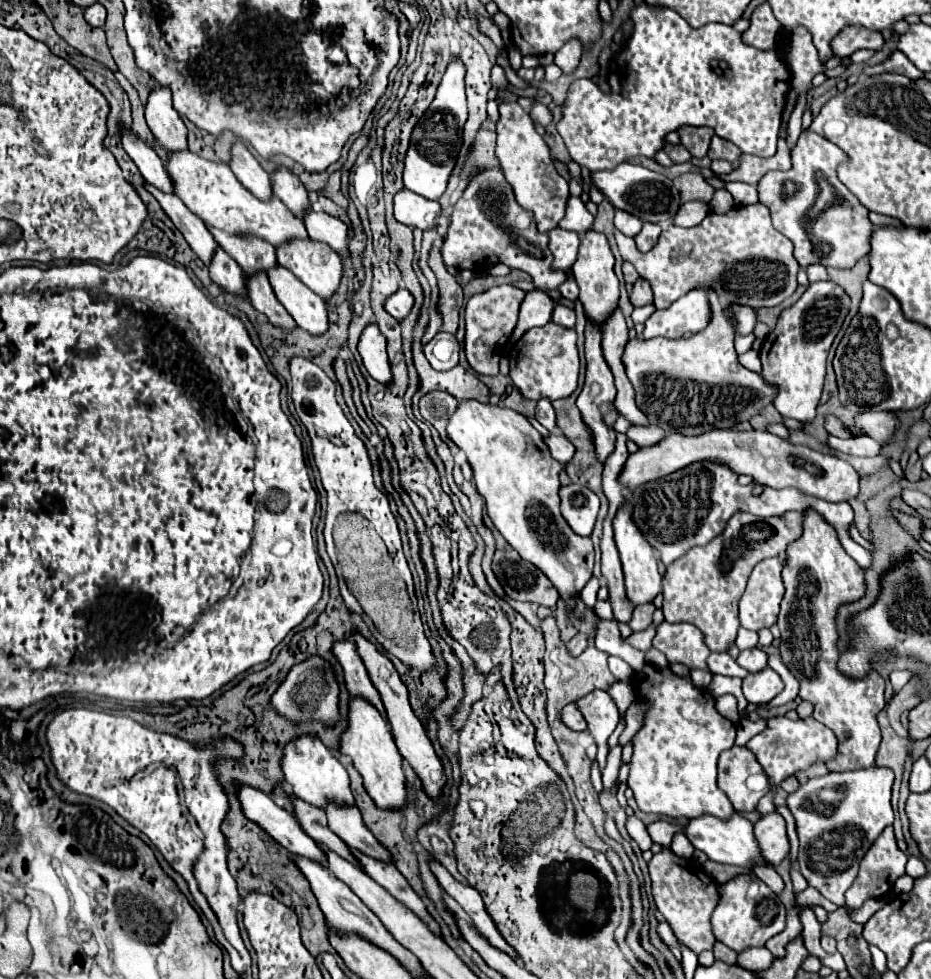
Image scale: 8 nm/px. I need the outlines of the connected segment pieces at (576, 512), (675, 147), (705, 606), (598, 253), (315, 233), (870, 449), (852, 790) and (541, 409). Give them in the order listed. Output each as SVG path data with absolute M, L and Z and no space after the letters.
M569 484L559 490L561 514L567 524L581 536L591 536L599 512L599 498L589 488Z
M667 144L667 146L663 146L663 150L669 154L669 158L671 158L675 164L691 160L691 154L689 154L681 144Z
M735 512L729 522L727 528L723 530L721 536L717 536L717 540L709 542L707 546L695 546L689 552L685 552L681 558L677 558L665 572L663 576L663 614L667 622L691 622L697 628L701 628L701 632L705 632L705 640L711 648L711 652L727 652L731 644L735 644L737 638L737 630L739 630L739 598L745 592L745 584L747 578L753 570L753 566L763 560L763 558L771 558L771 556L779 556L781 552L785 552L789 540L797 538L801 534L801 512L785 512L783 516L775 516L775 518L759 518L755 514L749 512Z
M587 230L581 238L577 262L573 264L573 276L581 290L579 300L585 306L585 314L587 314L587 318L597 320L597 324L601 324L601 320L605 320L609 308L615 308L617 300L619 300L619 278L613 272L613 264L615 264L615 256L611 252L607 236L597 230Z
M311 208L303 216L303 222L311 240L331 246L341 258L349 256L349 230L339 218L329 216L319 208Z
M829 434L827 444L833 450L853 454L853 456L877 456L879 450L881 450L881 446L869 436L853 436L853 438L847 438L847 440L839 440L839 438Z
M871 766L865 770L851 770L851 772L829 772L827 776L811 778L803 784L797 792L789 794L787 806L795 816L797 834L799 834L799 866L801 874L809 882L809 886L817 888L827 900L837 906L845 906L843 894L853 884L859 872L859 864L865 852L871 848L875 838L883 832L885 826L893 824L893 808L891 808L891 786L895 774L891 768Z
M543 398L543 400L537 402L537 414L535 414L535 418L537 418L551 434L553 434L553 428L557 428L555 410L553 410L553 406L551 406L551 402L549 402L547 398Z

